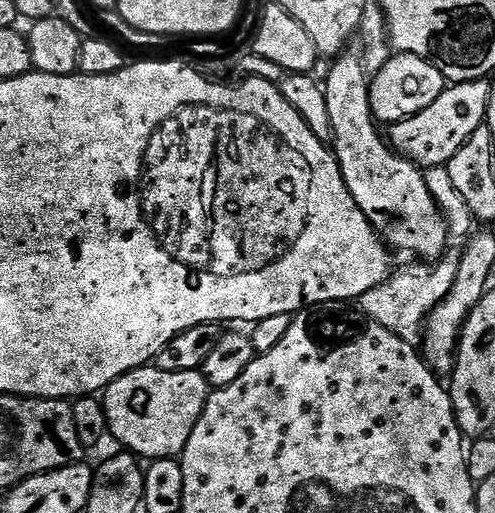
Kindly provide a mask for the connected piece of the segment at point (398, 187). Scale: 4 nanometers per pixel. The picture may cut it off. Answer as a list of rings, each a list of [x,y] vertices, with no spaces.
[[[342,55],[333,62],[334,65],[330,69],[330,74],[327,75],[326,81],[324,77],[324,88],[326,90],[326,98],[328,99],[328,119],[330,120],[330,127],[332,130],[332,152],[335,157],[338,158],[338,166],[342,169],[344,175],[344,183],[348,187],[348,191],[352,195],[352,199],[356,199],[356,203],[360,207],[360,211],[364,211],[364,215],[372,223],[372,227],[378,233],[379,237],[386,242],[387,246],[391,250],[397,251],[398,248],[411,249],[418,257],[423,257],[423,262],[434,263],[442,256],[443,250],[448,245],[448,234],[446,231],[446,225],[442,222],[442,212],[436,207],[434,200],[432,199],[428,187],[426,186],[426,174],[415,162],[411,161],[409,157],[395,151],[388,144],[387,138],[378,134],[379,126],[374,119],[374,112],[370,110],[370,81],[368,80],[368,74],[365,69],[362,68],[362,62],[357,56],[346,57]]]

